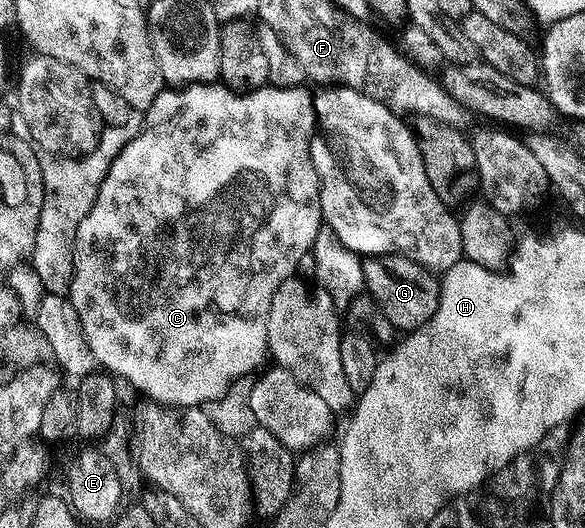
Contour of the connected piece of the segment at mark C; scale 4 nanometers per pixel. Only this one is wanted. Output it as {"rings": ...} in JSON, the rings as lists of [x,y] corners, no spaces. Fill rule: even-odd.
{"rings":[[[196,83],[193,85],[183,86],[181,89],[163,89],[156,97],[156,101],[152,101],[152,105],[144,112],[146,124],[142,127],[142,132],[131,134],[130,140],[126,142],[124,147],[120,149],[118,156],[108,169],[108,173],[104,177],[104,181],[100,185],[100,189],[96,193],[96,201],[92,205],[92,209],[88,209],[88,213],[84,217],[84,221],[80,221],[80,229],[76,229],[76,245],[74,246],[74,275],[70,279],[70,290],[68,298],[72,306],[76,309],[76,313],[80,319],[82,333],[88,343],[88,349],[92,349],[94,354],[94,362],[99,368],[105,369],[111,376],[120,377],[130,382],[135,392],[142,391],[147,400],[162,403],[166,407],[202,407],[208,402],[216,401],[224,397],[228,393],[230,386],[238,378],[244,378],[251,374],[253,367],[261,368],[263,366],[262,358],[265,360],[268,355],[266,346],[266,334],[268,333],[268,309],[272,306],[272,293],[276,293],[276,289],[280,289],[280,285],[285,279],[295,278],[298,266],[302,263],[302,258],[309,256],[314,250],[314,242],[316,241],[316,233],[322,226],[322,210],[320,209],[320,189],[318,188],[318,178],[316,177],[316,169],[312,165],[312,157],[310,156],[310,139],[316,130],[316,120],[314,117],[314,97],[313,94],[305,86],[301,87],[276,87],[267,85],[258,88],[257,91],[247,91],[239,93],[231,91],[225,85],[215,85],[214,83]]]}

